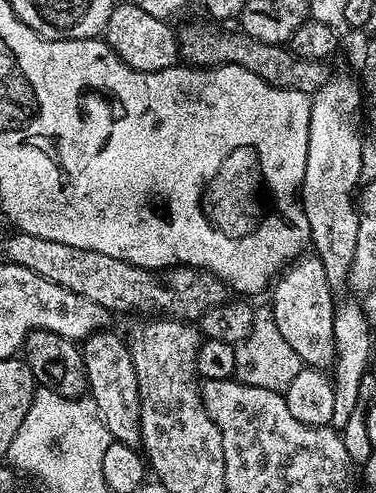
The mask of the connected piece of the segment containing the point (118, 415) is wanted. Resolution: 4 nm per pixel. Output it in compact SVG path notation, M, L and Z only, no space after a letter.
M112 330L94 332L82 341L83 361L89 395L97 402L97 410L109 430L112 441L130 448L142 445L141 422L139 421L139 387L137 372L133 370L130 347Z

